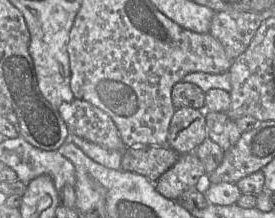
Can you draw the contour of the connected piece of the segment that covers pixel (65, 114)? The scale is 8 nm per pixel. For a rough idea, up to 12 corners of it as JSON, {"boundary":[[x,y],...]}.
{"boundary":[[74,98],[57,109],[69,133],[123,152],[113,119]]}

